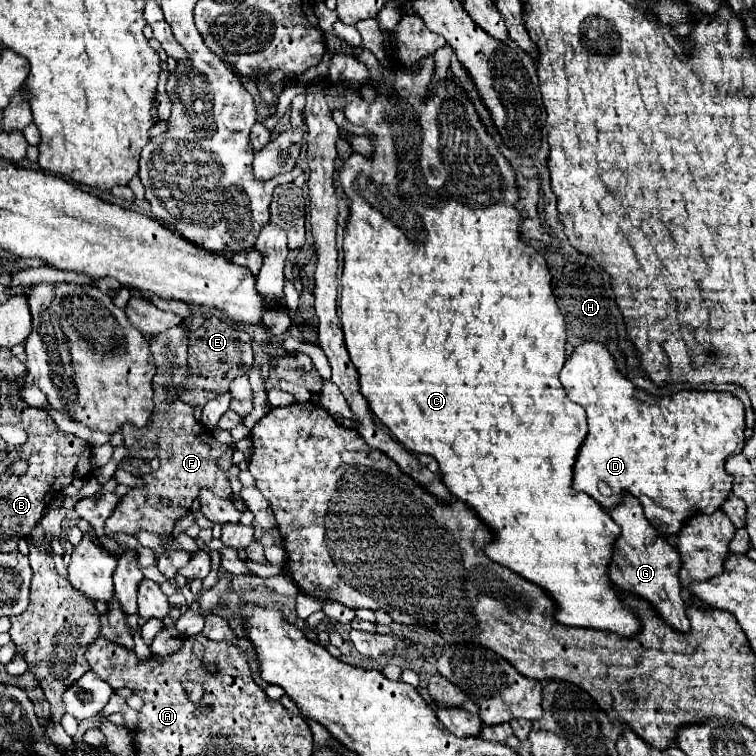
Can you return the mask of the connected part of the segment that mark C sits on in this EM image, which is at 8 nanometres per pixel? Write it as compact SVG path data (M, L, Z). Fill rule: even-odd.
M362 49L358 55L362 63L370 69L372 79L376 81L380 75L386 75L386 85L378 87L378 97L372 103L366 103L360 95L360 91L354 89L342 89L346 107L344 115L352 125L366 127L374 135L374 157L362 157L358 153L352 153L344 167L338 173L338 181L350 199L350 217L346 223L346 235L344 235L344 273L342 273L342 299L340 299L340 311L342 311L342 331L346 339L346 349L350 353L350 359L358 371L360 381L360 393L366 397L370 411L374 417L412 453L426 453L434 457L440 465L442 483L448 487L448 491L462 503L468 503L472 511L490 527L494 539L486 545L486 555L494 559L496 563L508 567L510 571L522 575L526 581L540 585L556 603L556 621L562 621L562 625L570 627L584 627L584 629L598 629L598 631L610 631L620 637L634 637L638 631L642 631L638 615L624 605L618 591L614 589L610 577L608 577L608 565L612 561L614 543L620 537L620 527L612 521L612 517L590 499L586 493L576 493L572 489L572 471L578 457L578 451L588 435L586 425L586 413L580 405L572 403L564 387L558 381L558 373L564 367L566 361L566 323L564 317L556 305L556 297L552 295L550 287L550 273L548 265L542 255L536 255L536 251L520 241L518 225L520 225L520 213L514 207L518 201L518 189L516 189L516 177L510 167L510 163L502 157L502 153L494 147L492 137L486 133L484 125L478 119L478 113L474 105L464 97L460 87L450 79L438 83L434 87L434 97L426 99L428 83L434 75L434 59L426 57L416 73L410 73L402 65L396 65L394 69L384 69L378 59L368 51Z

